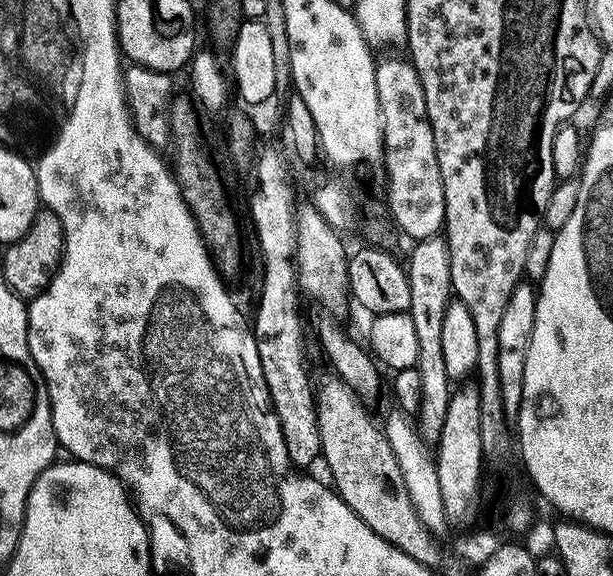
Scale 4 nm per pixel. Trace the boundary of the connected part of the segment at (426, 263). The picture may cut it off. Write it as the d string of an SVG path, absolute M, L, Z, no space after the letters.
M439 235L411 245L412 257L406 260L406 271L410 282L410 306L408 315L418 333L418 358L416 367L422 378L422 402L418 413L418 431L425 441L439 441L442 424L446 422L446 410L452 400L453 383L446 374L446 362L442 355L442 318L446 306L453 299L452 279L450 278L450 258L447 243Z

